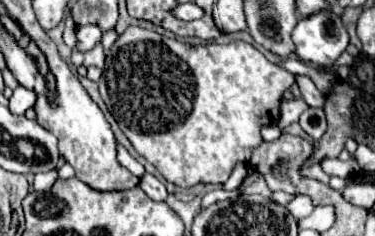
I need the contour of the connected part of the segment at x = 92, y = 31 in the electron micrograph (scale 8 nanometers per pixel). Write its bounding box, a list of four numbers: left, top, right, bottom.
[77,25,101,51]

